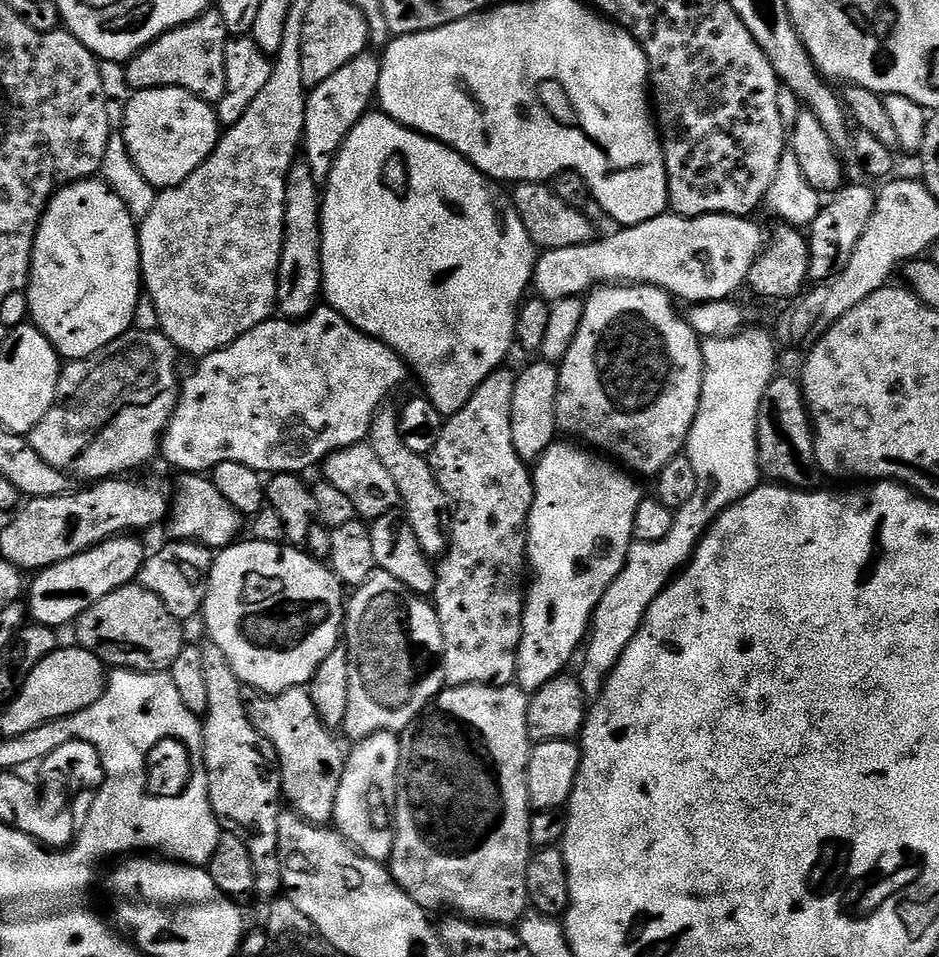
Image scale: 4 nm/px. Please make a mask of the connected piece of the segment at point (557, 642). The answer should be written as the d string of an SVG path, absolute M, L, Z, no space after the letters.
M554 442L540 455L532 472L534 502L528 515L526 553L530 587L524 602L524 625L515 678L520 689L529 694L539 690L555 676L561 675L567 669L564 667L571 662L572 655L581 651L592 627L592 616L598 602L602 602L602 594L606 594L610 582L614 582L614 578L622 570L630 546L634 543L634 514L638 514L642 499L639 486L631 480L633 477L617 467L611 459L593 454L572 442L560 443Z

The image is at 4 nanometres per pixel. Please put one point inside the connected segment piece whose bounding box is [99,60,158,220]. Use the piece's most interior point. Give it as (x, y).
(118, 170)

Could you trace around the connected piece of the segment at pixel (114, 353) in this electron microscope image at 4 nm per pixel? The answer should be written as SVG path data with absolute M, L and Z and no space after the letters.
M130 330L126 334L119 336L114 342L110 342L102 350L98 350L92 356L87 356L81 360L67 361L61 367L60 377L58 378L58 390L54 394L54 402L50 406L50 410L46 410L46 418L42 418L42 422L38 422L38 426L34 426L34 430L29 432L26 439L34 446L34 450L38 450L38 458L42 458L42 462L46 462L50 466L54 466L60 472L68 473L69 477L80 480L88 480L87 482L99 482L109 478L119 477L121 474L132 474L135 468L140 468L143 464L148 464L152 459L157 459L158 453L162 448L162 437L166 426L170 422L170 418L176 409L176 403L180 397L181 373L176 373L176 356L178 350L170 342L170 338L166 338L164 333L157 330L154 332L137 332Z

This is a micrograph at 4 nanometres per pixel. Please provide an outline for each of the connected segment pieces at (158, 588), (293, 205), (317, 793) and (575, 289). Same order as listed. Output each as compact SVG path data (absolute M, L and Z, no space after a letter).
M172 540L167 542L156 553L149 555L144 561L138 582L146 590L158 594L162 598L162 606L174 614L181 622L189 622L201 615L204 598L208 589L208 579L214 559L213 549L194 540Z
M306 162L292 165L286 178L286 206L284 207L284 245L276 275L278 312L286 320L302 320L315 312L322 300L324 279L320 261L320 202L321 185L314 182Z
M297 686L288 688L284 692L275 694L256 694L247 701L248 717L259 732L274 746L274 750L280 759L280 783L282 796L290 803L291 811L295 812L302 820L310 824L324 826L336 815L336 799L338 798L338 786L342 782L345 749L340 749L340 744L335 740L333 733L318 718L318 710L314 710L314 702L310 698L307 687Z
M665 214L654 218L650 222L642 222L641 224L630 224L621 227L620 232L616 232L613 236L604 236L594 238L588 244L582 246L566 246L562 250L548 250L543 253L536 261L536 271L534 273L534 292L539 299L555 302L565 300L571 296L583 297L585 294L592 291L597 286L627 286L629 284L649 284L655 288L661 288L663 292L667 292L673 298L688 300L689 305L705 304L706 302L714 302L715 300L727 300L735 297L736 291L747 285L748 275L754 266L756 260L759 260L766 248L766 232L763 232L758 225L755 224L755 219L745 218L743 216L678 216L675 214Z

